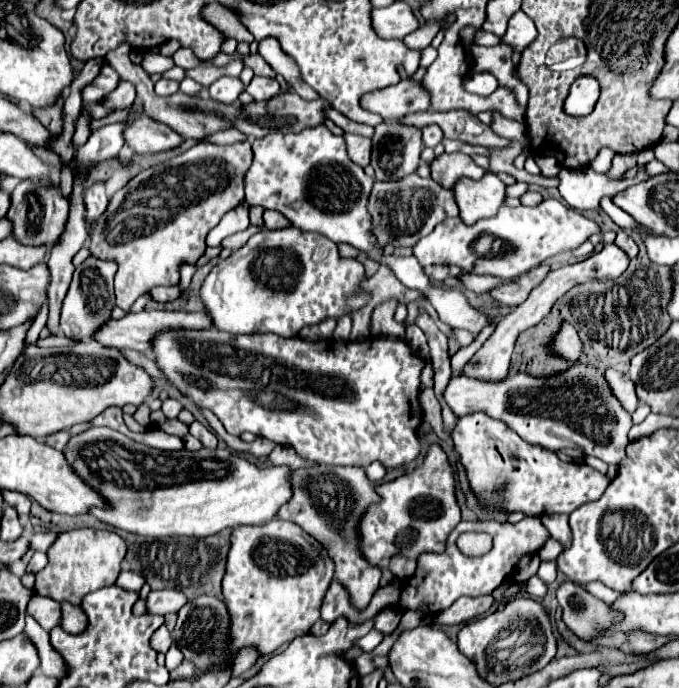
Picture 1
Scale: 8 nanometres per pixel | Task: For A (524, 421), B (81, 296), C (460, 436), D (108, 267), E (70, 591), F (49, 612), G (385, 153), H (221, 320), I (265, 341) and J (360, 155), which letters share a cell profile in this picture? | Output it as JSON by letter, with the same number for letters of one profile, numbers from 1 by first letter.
{"A":1,"B":2,"C":3,"D":2,"E":4,"F":5,"G":6,"H":7,"I":8,"J":9}

